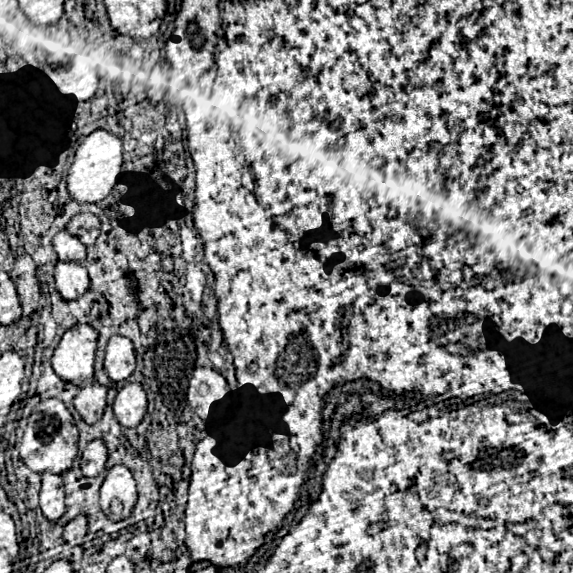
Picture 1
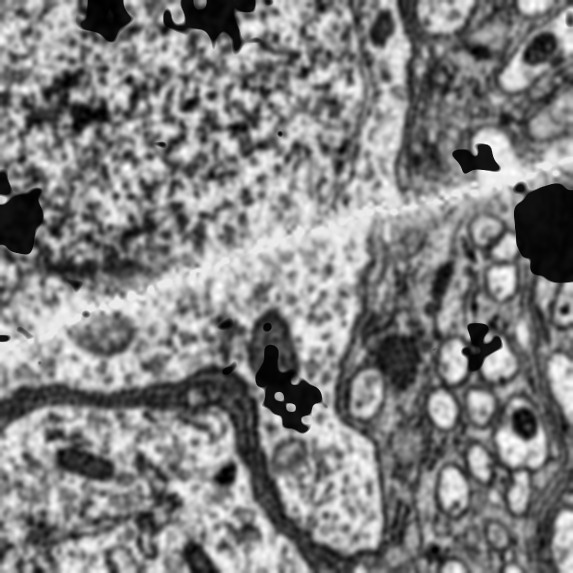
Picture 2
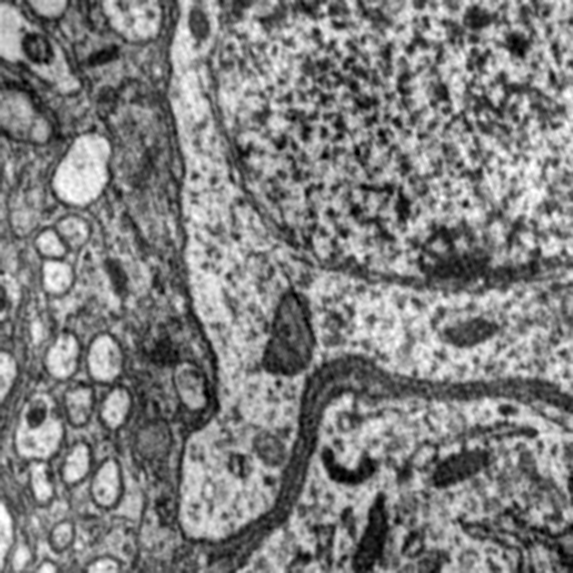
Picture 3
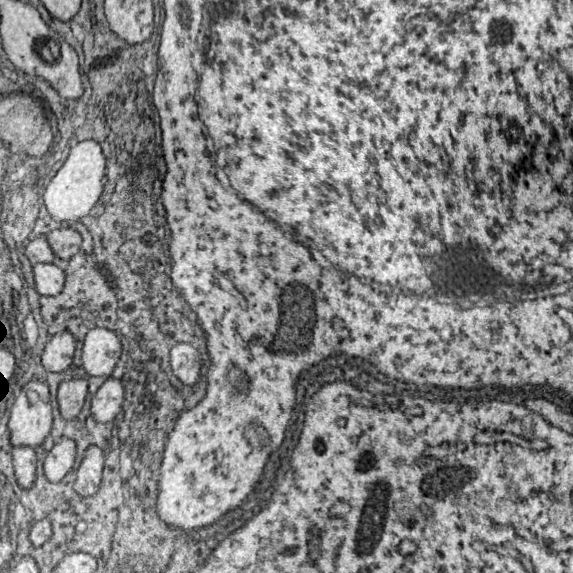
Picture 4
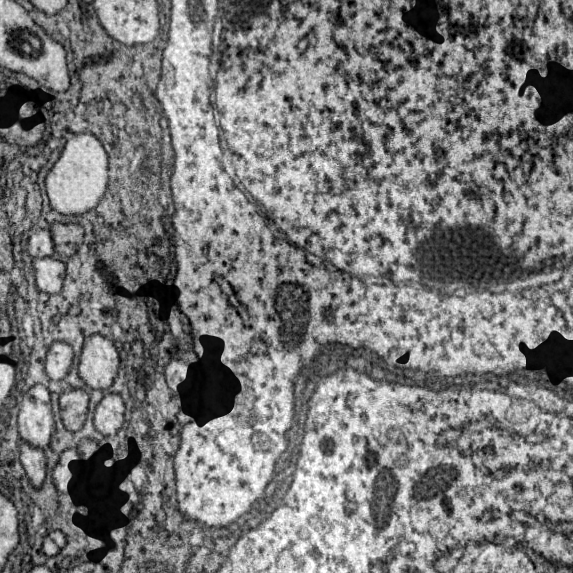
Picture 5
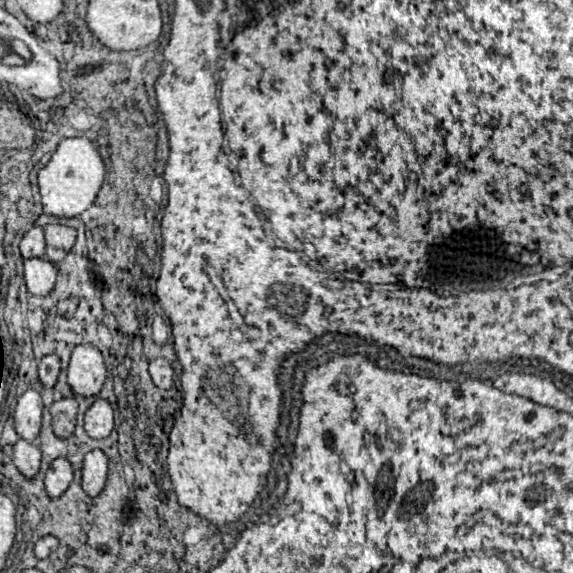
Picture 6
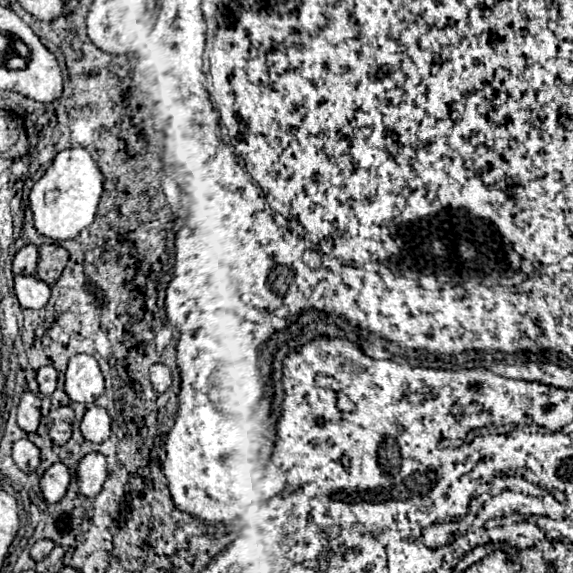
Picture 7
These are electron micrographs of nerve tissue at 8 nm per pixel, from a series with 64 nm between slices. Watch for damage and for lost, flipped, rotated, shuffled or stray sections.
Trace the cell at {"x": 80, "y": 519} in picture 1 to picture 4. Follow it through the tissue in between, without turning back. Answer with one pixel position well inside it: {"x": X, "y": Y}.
{"x": 41, "y": 533}

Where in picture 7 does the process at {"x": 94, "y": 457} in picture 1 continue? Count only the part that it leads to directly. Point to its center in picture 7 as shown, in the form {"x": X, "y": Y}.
{"x": 54, "y": 487}

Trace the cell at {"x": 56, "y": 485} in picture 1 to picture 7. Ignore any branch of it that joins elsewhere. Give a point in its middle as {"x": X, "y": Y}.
{"x": 27, "y": 456}

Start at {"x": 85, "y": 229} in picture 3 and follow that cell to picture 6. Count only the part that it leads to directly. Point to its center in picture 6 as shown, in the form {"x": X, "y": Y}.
{"x": 60, "y": 240}

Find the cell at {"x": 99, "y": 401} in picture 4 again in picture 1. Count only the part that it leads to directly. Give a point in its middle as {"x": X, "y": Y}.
{"x": 132, "y": 402}

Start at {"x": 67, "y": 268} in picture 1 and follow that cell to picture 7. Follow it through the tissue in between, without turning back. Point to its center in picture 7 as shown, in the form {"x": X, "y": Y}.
{"x": 30, "y": 293}

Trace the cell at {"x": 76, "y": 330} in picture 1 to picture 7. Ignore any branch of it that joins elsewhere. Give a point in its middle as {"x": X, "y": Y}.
{"x": 47, "y": 376}

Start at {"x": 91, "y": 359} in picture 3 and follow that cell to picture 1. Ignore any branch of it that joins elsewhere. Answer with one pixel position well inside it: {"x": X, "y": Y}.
{"x": 121, "y": 356}

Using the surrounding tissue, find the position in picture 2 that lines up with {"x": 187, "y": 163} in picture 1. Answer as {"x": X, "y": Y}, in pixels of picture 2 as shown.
{"x": 402, "y": 157}

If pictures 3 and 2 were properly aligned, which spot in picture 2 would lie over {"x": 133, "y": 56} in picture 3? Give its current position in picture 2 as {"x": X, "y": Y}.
{"x": 449, "y": 52}

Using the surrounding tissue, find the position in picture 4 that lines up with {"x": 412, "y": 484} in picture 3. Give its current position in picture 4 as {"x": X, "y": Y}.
{"x": 411, "y": 486}

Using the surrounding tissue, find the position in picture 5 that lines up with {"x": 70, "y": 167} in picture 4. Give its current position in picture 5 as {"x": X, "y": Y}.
{"x": 71, "y": 157}

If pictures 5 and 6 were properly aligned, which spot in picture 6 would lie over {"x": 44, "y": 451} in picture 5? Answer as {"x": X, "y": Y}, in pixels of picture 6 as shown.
{"x": 39, "y": 454}

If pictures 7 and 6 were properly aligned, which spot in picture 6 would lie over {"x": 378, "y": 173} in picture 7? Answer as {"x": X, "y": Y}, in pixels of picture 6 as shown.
{"x": 402, "y": 201}

